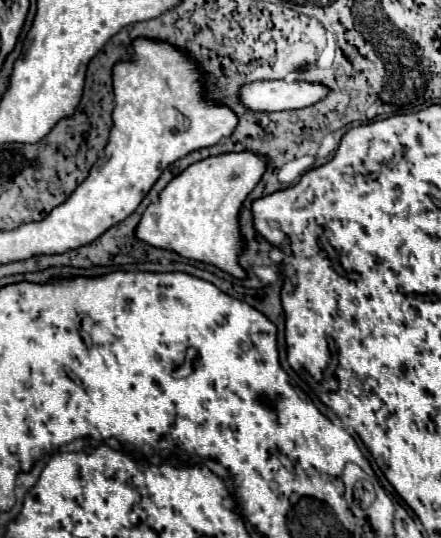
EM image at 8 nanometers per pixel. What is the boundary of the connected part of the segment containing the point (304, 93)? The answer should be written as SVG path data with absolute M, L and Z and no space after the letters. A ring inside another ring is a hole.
M286 80L250 82L238 90L238 98L242 106L252 112L300 110L316 104L326 94L328 88L322 84L286 82Z

